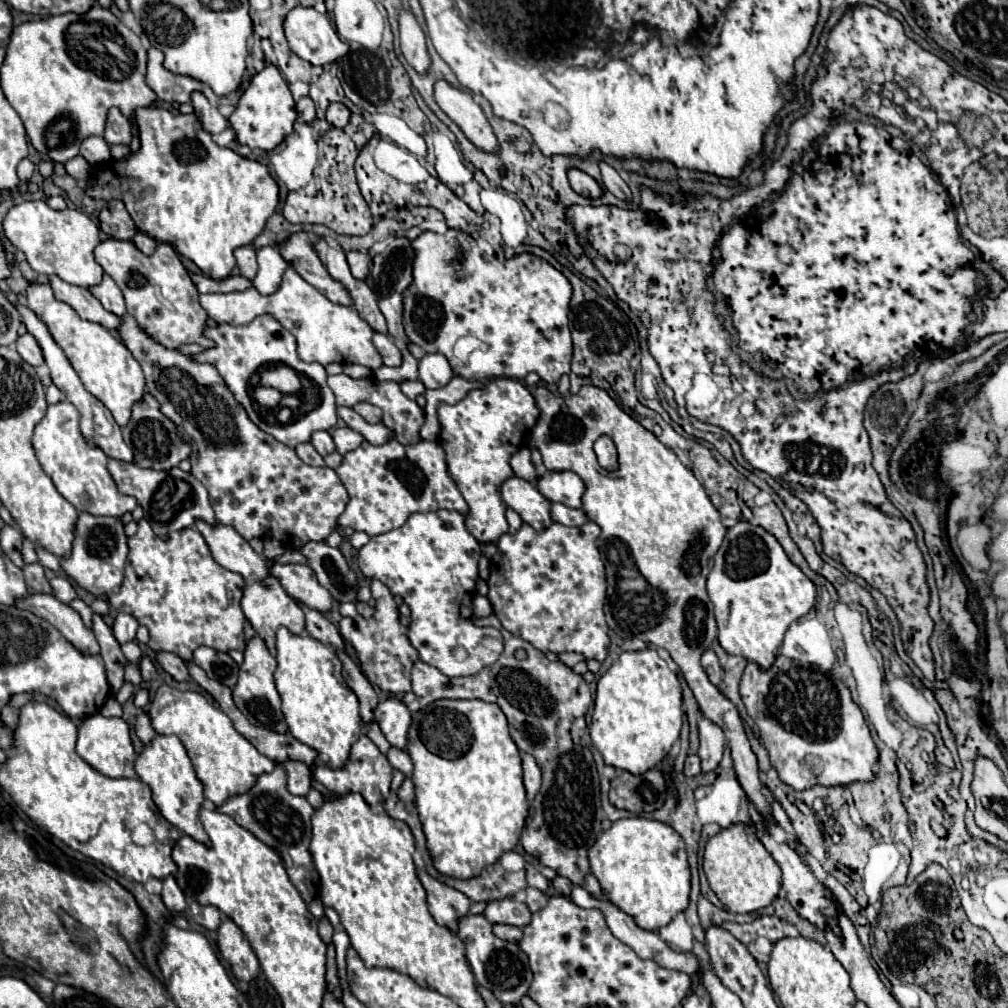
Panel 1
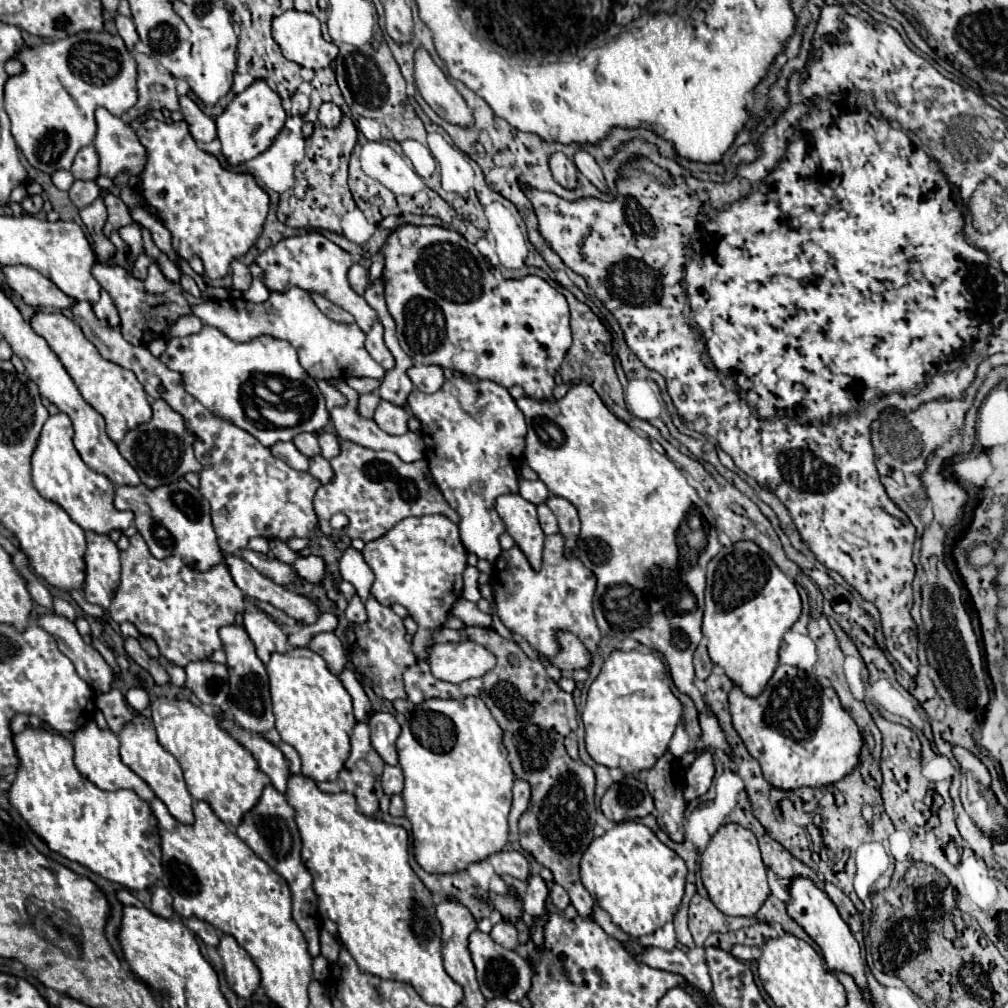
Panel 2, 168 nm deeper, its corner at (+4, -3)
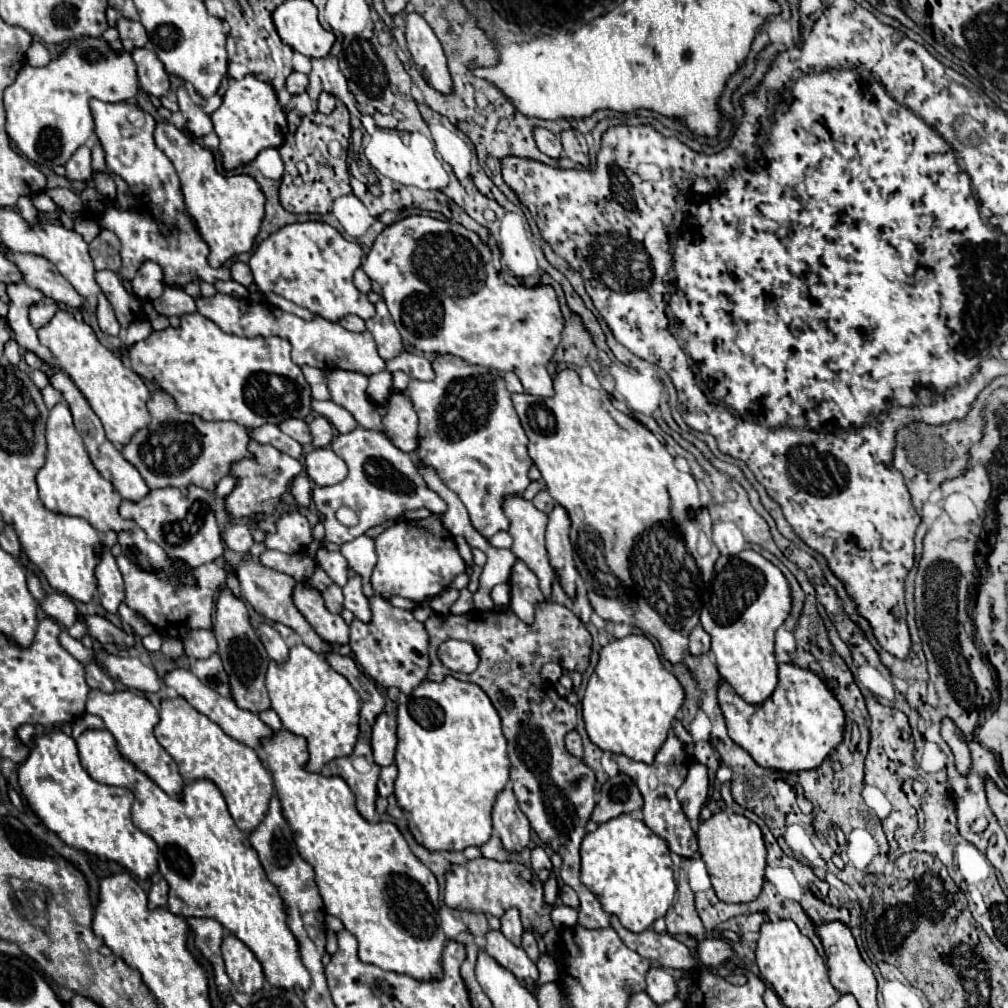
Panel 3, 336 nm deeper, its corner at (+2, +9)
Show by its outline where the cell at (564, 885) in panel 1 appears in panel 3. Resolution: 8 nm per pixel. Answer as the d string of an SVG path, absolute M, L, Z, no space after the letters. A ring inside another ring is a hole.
M564 885L560 889L560 901L566 905L566 907L574 907L578 911L578 895L574 893L574 889L570 889L568 885Z

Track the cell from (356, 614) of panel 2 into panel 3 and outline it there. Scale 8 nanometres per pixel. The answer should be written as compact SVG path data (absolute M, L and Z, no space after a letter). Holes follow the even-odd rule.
M352 575L342 591L344 591L344 603L342 603L344 609L350 609L356 619L368 623L370 605L368 605L368 597L362 593L362 579L358 575Z

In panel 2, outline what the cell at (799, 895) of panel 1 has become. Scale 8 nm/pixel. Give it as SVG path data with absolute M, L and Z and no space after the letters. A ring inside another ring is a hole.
M808 877L792 879L792 887L788 887L788 895L790 895L790 901L786 905L788 915L820 945L828 969L830 971L838 969L838 971L852 975L854 981L858 983L858 987L862 991L866 991L866 975L864 975L864 961L860 955L860 947L858 947L854 935L850 933L846 921L840 917L832 899Z

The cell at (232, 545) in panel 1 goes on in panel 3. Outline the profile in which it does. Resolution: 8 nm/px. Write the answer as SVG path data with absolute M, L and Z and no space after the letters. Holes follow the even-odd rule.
M298 583L294 589L294 605L306 617L306 621L314 627L322 641L332 643L336 647L348 643L348 625L340 615L332 615L322 595L310 583Z

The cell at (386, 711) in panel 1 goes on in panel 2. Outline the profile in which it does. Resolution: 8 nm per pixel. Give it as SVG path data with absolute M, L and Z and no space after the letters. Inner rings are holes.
M376 711L370 717L370 733L372 733L372 745L380 753L380 757L390 763L398 765L398 753L396 753L396 739L400 735L400 723L392 713Z

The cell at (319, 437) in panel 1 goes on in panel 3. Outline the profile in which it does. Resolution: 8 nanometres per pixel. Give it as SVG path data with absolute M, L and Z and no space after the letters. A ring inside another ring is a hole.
M284 419L278 425L286 435L290 435L294 441L298 441L300 445L306 445L312 441L312 435L308 431L308 425L302 419Z

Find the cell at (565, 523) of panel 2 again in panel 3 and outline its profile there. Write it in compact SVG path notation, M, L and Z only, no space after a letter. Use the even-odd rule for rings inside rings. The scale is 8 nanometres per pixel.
M556 505L548 517L550 521L546 529L546 549L548 549L550 565L556 573L558 583L566 591L566 595L574 599L576 589L578 589L578 571L574 569L572 545L568 539L570 519L566 515L566 509L560 505Z

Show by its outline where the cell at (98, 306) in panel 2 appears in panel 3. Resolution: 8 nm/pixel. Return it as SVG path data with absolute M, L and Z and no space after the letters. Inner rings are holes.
M102 293L98 295L96 315L98 315L98 325L100 325L102 333L106 333L106 335L120 335L120 323L116 321L112 307L110 307L108 299Z

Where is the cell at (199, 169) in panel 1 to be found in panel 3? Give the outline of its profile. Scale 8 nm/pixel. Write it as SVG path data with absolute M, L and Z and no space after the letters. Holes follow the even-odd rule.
M158 123L154 141L178 171L186 211L196 219L196 225L210 247L210 267L222 267L234 255L250 251L264 217L264 195L258 183L250 175L220 175L210 149L190 141L184 131L170 123Z

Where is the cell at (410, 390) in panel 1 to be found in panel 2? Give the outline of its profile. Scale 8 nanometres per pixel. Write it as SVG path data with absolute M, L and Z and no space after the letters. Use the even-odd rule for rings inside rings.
M452 377L432 395L414 389L408 395L408 407L422 423L420 435L426 443L430 473L446 501L462 517L458 527L464 547L480 559L494 563L502 551L498 537L506 531L504 521L496 515L496 497L518 491L516 467L524 453L524 413L516 407L506 387L494 381L468 381L464 377Z

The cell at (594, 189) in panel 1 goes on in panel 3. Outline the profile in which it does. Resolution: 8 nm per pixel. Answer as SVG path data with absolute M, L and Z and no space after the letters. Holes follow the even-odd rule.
M534 127L534 141L536 141L536 147L544 155L548 155L552 159L558 159L562 155L562 143L560 143L560 139L554 133L550 133L548 129Z

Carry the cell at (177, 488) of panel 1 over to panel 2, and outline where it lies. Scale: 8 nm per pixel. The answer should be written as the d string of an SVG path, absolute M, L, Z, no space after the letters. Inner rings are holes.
M184 477L156 489L148 489L144 483L136 487L116 487L114 505L120 511L128 509L136 515L136 529L148 543L154 557L164 559L170 555L180 555L198 571L206 571L212 565L222 563L222 551L216 543L216 533L210 521L210 503Z

